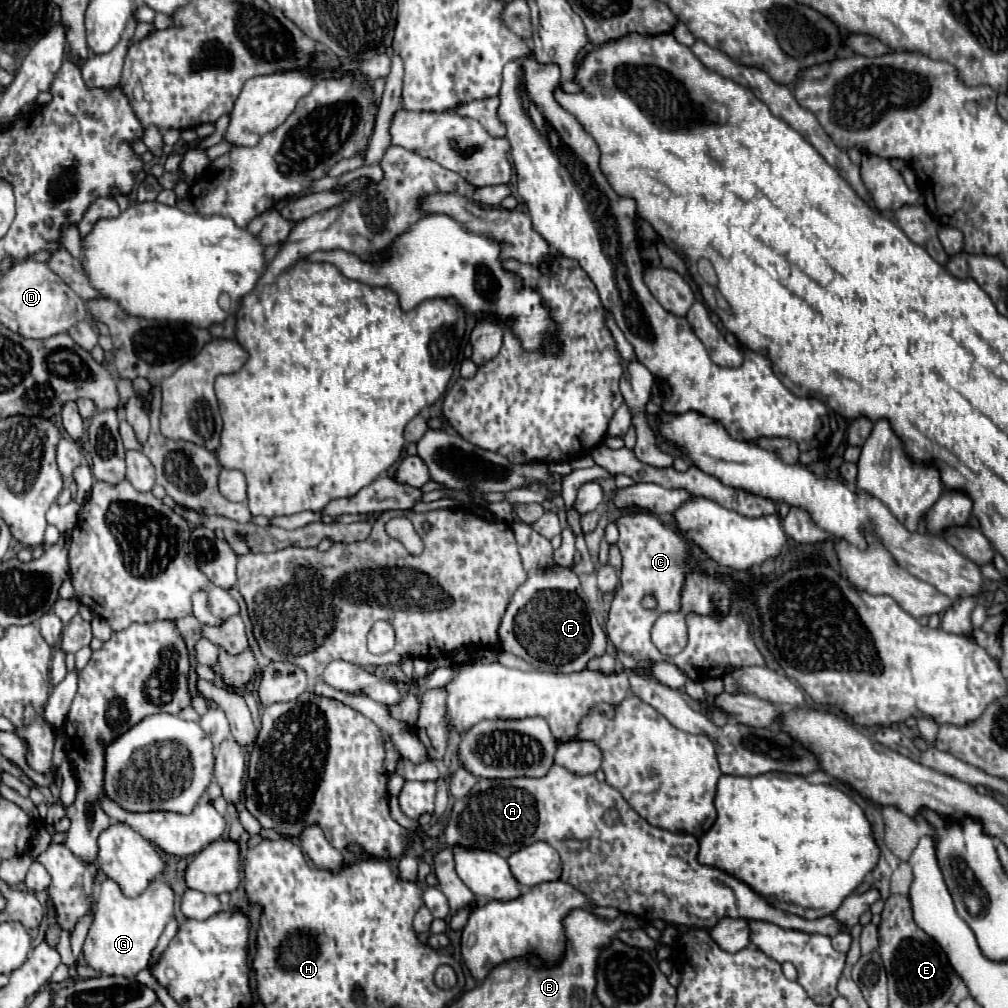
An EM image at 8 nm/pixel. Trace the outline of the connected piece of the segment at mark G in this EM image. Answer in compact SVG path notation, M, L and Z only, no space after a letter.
M160 877L154 879L148 885L148 889L134 899L122 895L116 881L106 879L98 889L94 923L88 931L82 949L86 963L92 969L100 971L102 975L122 975L134 979L138 971L148 967L158 937L162 935L166 923L172 917L172 909L174 909L174 891Z

